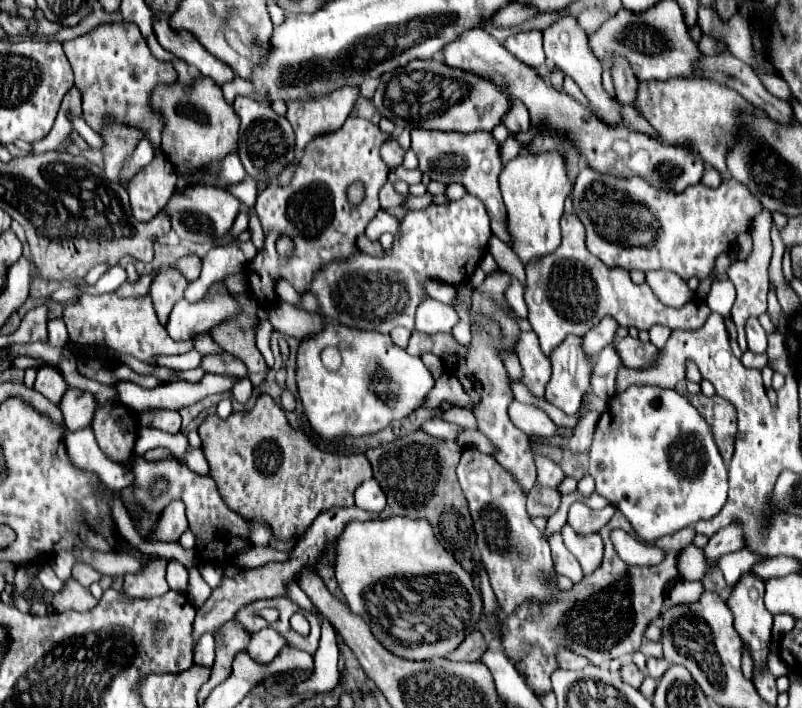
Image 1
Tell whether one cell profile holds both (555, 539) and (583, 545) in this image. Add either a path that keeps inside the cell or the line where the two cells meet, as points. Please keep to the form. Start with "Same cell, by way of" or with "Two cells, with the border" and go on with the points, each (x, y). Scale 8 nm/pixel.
Two cells, with the border (560, 533), (564, 544), (576, 557), (585, 575)

